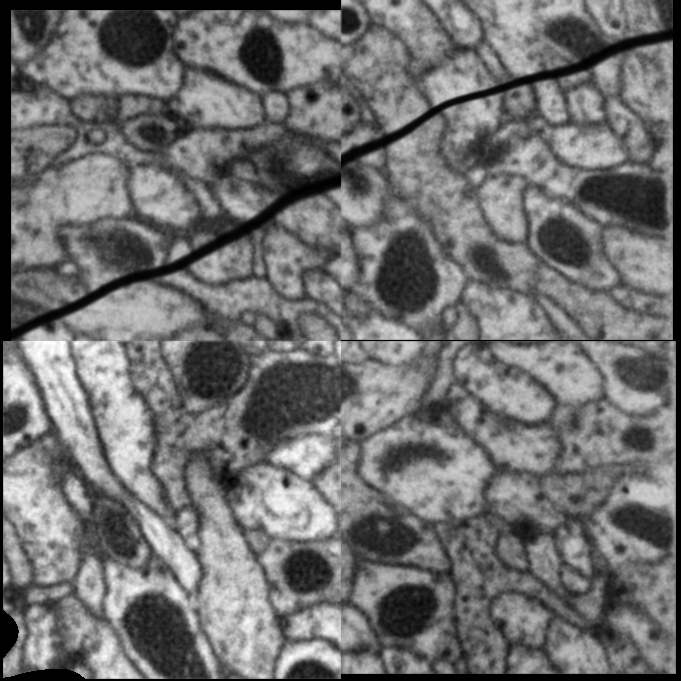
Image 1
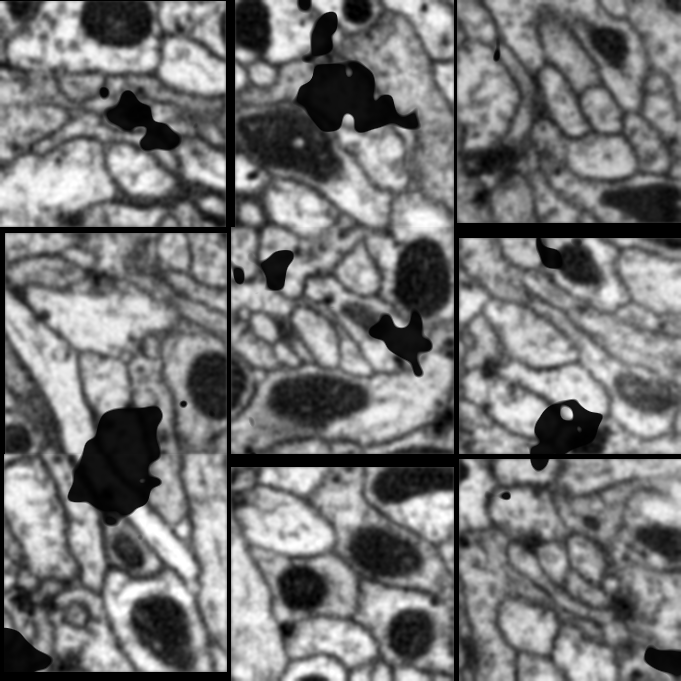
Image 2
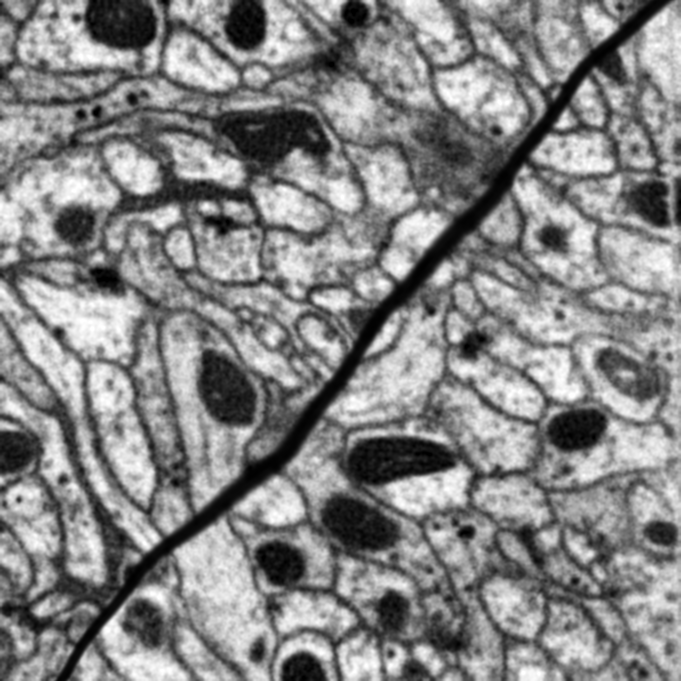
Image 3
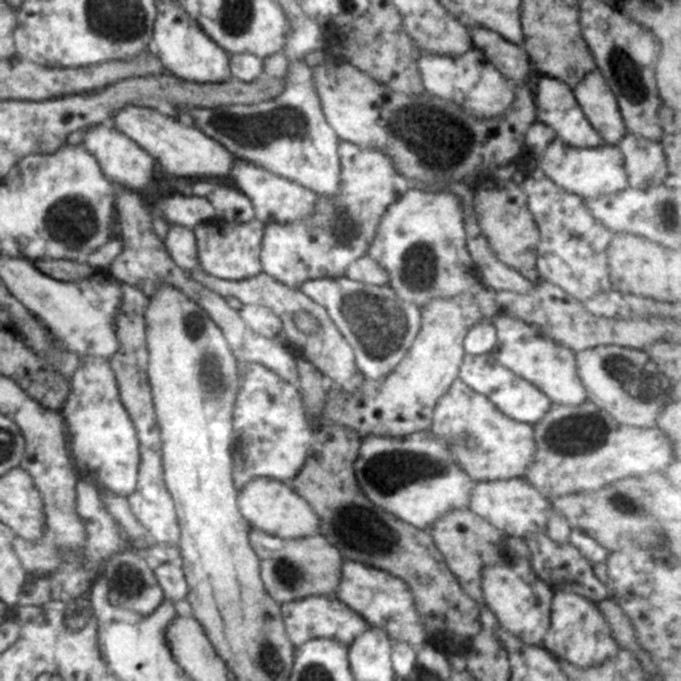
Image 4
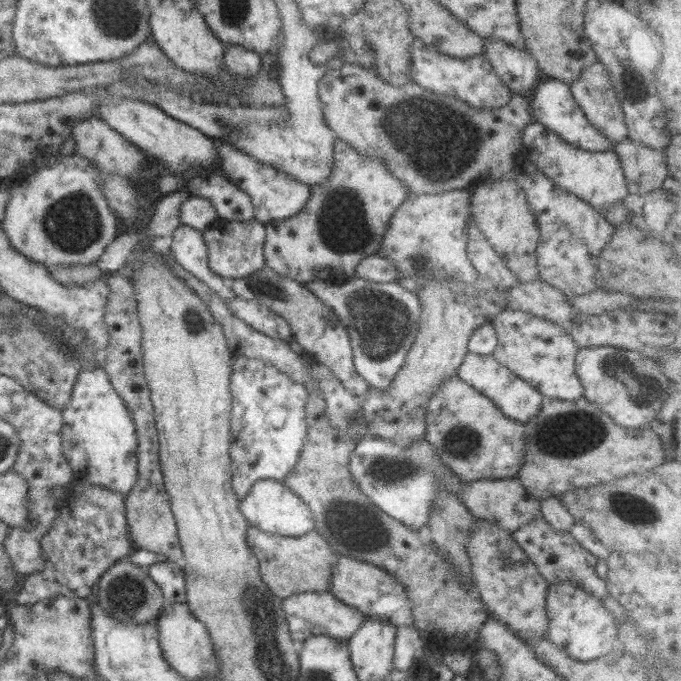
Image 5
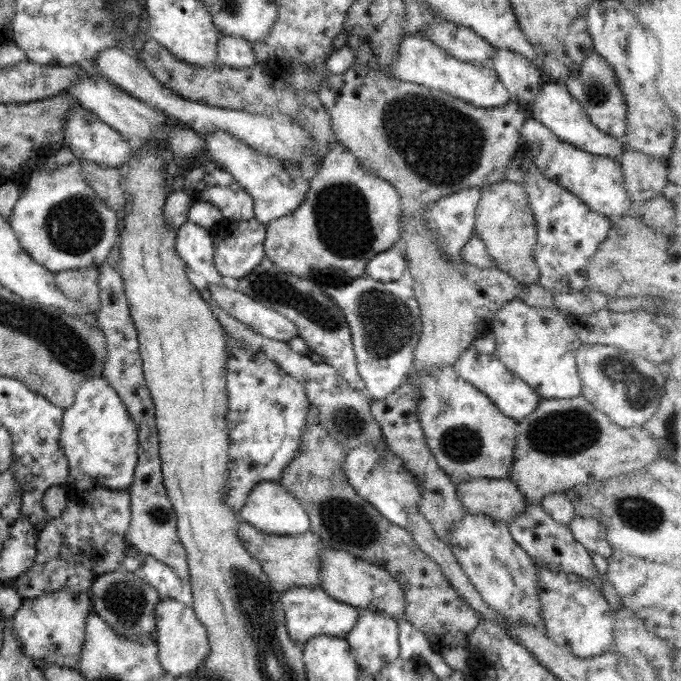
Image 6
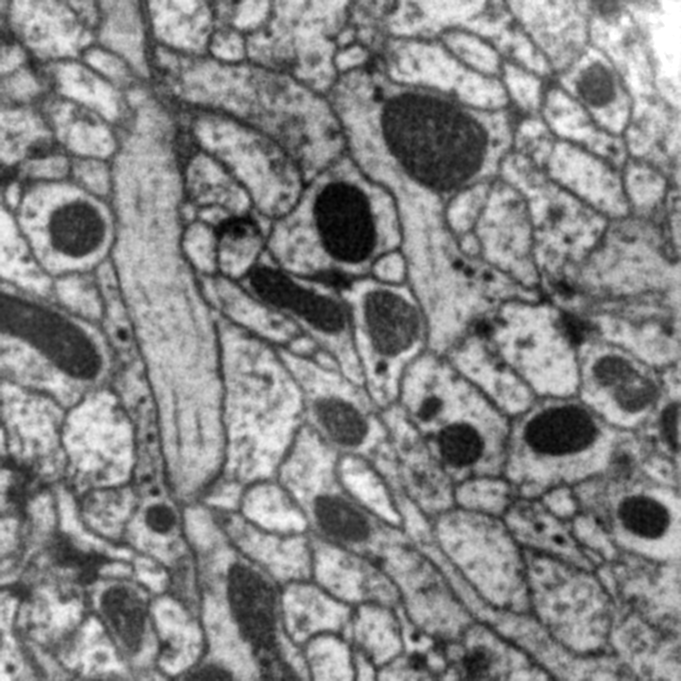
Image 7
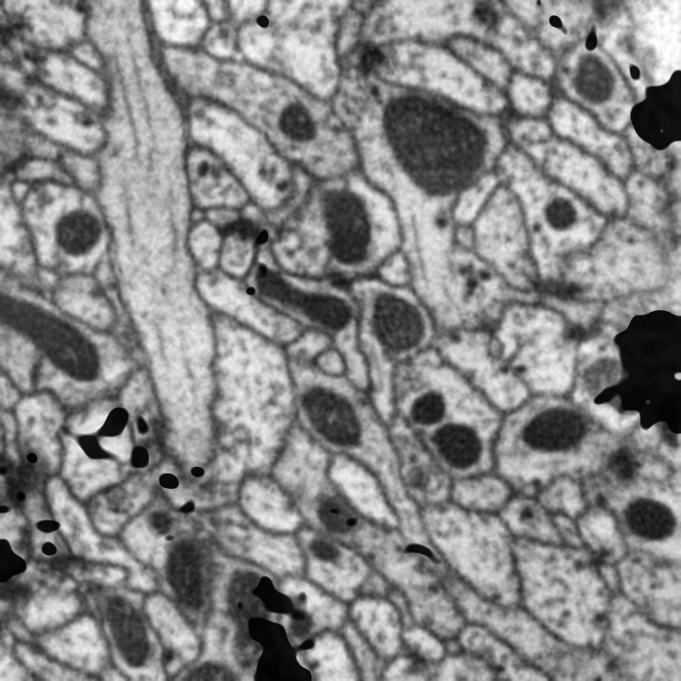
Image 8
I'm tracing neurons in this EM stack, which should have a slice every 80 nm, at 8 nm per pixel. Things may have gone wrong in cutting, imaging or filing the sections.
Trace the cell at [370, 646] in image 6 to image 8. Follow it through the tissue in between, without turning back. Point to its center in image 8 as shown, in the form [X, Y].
[375, 618]

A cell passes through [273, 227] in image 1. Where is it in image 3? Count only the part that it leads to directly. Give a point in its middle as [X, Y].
[292, 262]

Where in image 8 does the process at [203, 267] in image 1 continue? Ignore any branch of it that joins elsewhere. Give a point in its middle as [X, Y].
[239, 242]

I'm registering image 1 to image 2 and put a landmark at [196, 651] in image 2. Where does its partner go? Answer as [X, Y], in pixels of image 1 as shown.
[193, 654]

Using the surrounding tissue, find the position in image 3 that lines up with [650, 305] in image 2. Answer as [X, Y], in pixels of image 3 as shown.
[637, 286]

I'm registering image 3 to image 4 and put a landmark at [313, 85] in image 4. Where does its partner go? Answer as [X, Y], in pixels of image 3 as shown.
[320, 92]

